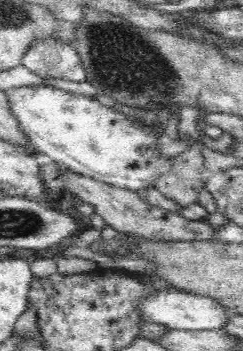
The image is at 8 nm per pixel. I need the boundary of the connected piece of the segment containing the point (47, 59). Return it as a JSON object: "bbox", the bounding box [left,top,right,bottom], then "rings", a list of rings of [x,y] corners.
{"bbox":[23,43,89,82],"rings":[[[37,43],[24,58],[23,65],[45,81],[53,78],[69,82],[89,82],[78,51],[61,43]]]}

